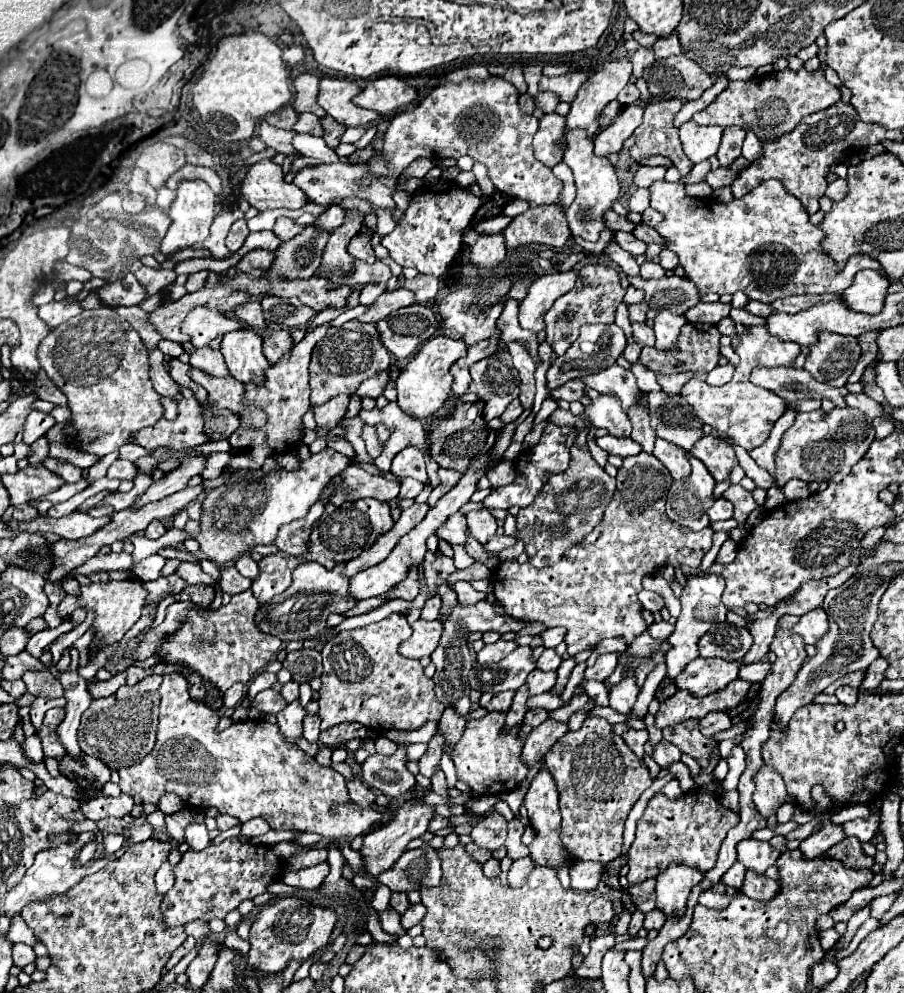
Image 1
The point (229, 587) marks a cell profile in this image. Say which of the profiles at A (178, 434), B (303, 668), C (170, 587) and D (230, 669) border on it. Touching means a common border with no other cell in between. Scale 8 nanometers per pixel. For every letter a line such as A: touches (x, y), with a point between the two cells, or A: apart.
A: apart
B: apart
C: apart
D: touches (241, 592)

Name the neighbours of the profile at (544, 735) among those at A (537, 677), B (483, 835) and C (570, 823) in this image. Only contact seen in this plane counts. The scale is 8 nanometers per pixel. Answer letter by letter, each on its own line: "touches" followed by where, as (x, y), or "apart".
A: apart
B: apart
C: touches (554, 743)

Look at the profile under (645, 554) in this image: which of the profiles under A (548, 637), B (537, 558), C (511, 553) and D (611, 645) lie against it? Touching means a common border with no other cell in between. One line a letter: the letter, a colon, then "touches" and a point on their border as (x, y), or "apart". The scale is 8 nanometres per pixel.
A: touches (561, 627)
B: touches (581, 538)
C: touches (508, 561)
D: touches (612, 637)

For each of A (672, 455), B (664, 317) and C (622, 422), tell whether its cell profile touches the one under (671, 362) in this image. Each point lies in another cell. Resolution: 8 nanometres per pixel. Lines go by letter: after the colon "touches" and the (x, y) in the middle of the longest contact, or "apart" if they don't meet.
A: apart
B: touches (675, 342)
C: apart

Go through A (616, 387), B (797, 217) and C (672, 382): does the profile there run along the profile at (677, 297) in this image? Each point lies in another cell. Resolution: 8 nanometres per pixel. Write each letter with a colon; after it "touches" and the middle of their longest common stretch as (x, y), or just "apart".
A: apart
B: touches (693, 283)
C: apart

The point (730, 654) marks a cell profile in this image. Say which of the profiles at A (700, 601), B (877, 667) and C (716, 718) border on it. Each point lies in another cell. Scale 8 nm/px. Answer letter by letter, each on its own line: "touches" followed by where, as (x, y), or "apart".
A: touches (706, 633)
B: apart
C: apart

